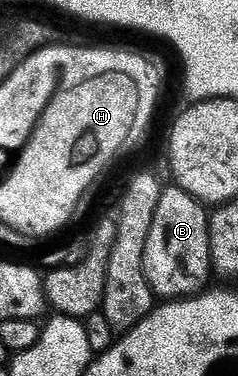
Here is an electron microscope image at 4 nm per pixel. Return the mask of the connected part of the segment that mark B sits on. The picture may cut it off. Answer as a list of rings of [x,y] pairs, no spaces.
[[[164,188],[159,195],[157,212],[153,214],[153,227],[149,227],[149,239],[145,243],[145,279],[156,298],[167,303],[198,297],[208,288],[207,280],[213,277],[211,244],[209,243],[209,213],[203,202],[184,189]]]

